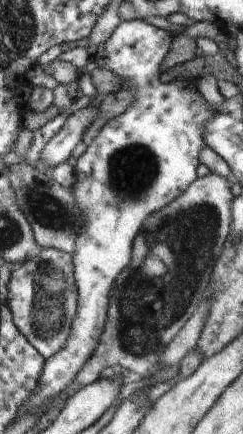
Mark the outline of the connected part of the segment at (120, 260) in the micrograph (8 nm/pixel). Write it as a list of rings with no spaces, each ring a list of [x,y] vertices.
[[[129,20],[129,21],[120,21],[119,25],[115,28],[113,33],[107,41],[104,43],[103,47],[103,58],[100,62],[103,63],[104,67],[107,69],[111,69],[119,79],[121,79],[121,83],[123,83],[124,88],[131,89],[133,93],[135,93],[135,99],[133,99],[133,103],[127,107],[127,110],[121,115],[116,116],[115,118],[107,121],[105,125],[101,128],[101,131],[95,135],[95,139],[86,146],[85,152],[79,158],[77,158],[77,165],[70,170],[66,174],[66,180],[69,182],[72,190],[73,190],[73,201],[75,201],[75,207],[79,207],[79,211],[81,211],[81,215],[83,215],[83,219],[85,219],[85,225],[83,229],[80,230],[80,233],[77,235],[77,239],[75,239],[75,251],[72,254],[72,262],[73,267],[75,268],[75,276],[76,276],[76,286],[77,286],[77,307],[79,310],[75,313],[75,319],[73,319],[73,323],[71,323],[72,333],[69,335],[68,345],[64,348],[64,350],[59,351],[56,355],[53,355],[53,358],[47,360],[47,366],[44,368],[44,373],[41,375],[40,387],[37,387],[37,391],[29,397],[28,402],[21,407],[18,416],[25,415],[25,413],[31,413],[31,411],[37,411],[37,409],[41,409],[43,405],[47,405],[47,401],[49,399],[53,399],[53,397],[57,397],[57,395],[61,395],[61,393],[65,393],[65,390],[71,383],[73,383],[73,379],[77,379],[77,375],[80,374],[80,371],[84,369],[87,365],[85,361],[89,359],[89,355],[91,355],[91,351],[97,347],[97,341],[99,341],[99,335],[104,335],[105,326],[108,325],[108,313],[109,313],[109,298],[111,297],[112,287],[117,283],[119,279],[119,275],[123,273],[123,271],[129,266],[129,263],[132,263],[132,247],[135,245],[135,239],[137,234],[141,231],[141,226],[144,225],[145,219],[151,215],[151,213],[155,213],[155,211],[159,211],[163,209],[165,205],[169,205],[173,199],[177,199],[179,195],[181,195],[195,179],[197,179],[197,166],[200,164],[199,161],[199,153],[201,153],[201,149],[205,147],[205,137],[203,137],[203,125],[211,119],[216,113],[209,107],[208,102],[203,98],[202,94],[196,88],[196,84],[193,84],[194,87],[191,89],[189,85],[185,85],[185,81],[173,80],[168,84],[161,83],[161,79],[159,78],[162,74],[159,69],[161,69],[161,63],[163,63],[163,58],[169,53],[169,47],[171,47],[171,41],[175,34],[170,31],[165,31],[165,29],[159,29],[150,23],[145,23],[145,21],[141,20]]]

